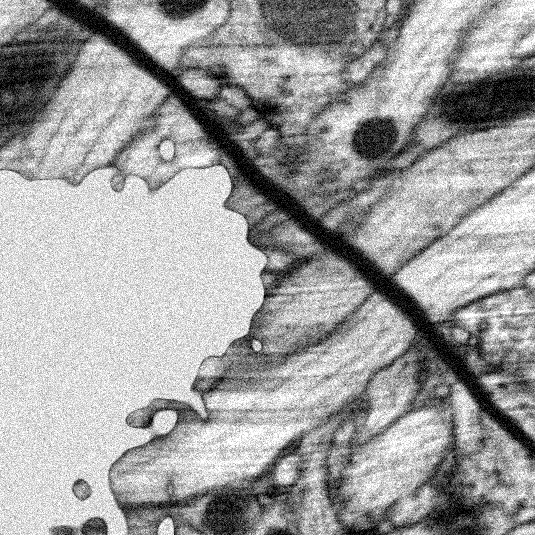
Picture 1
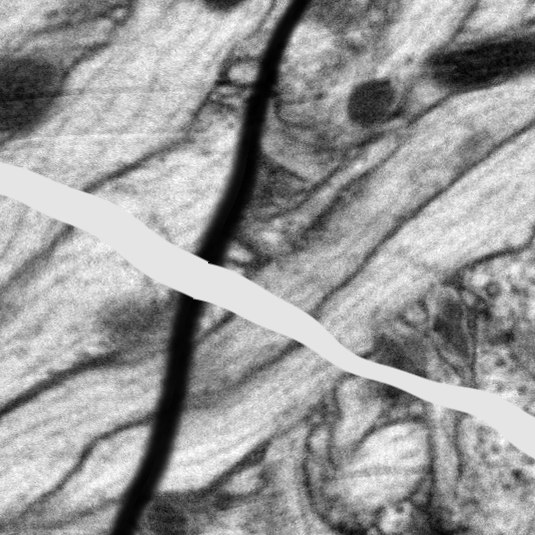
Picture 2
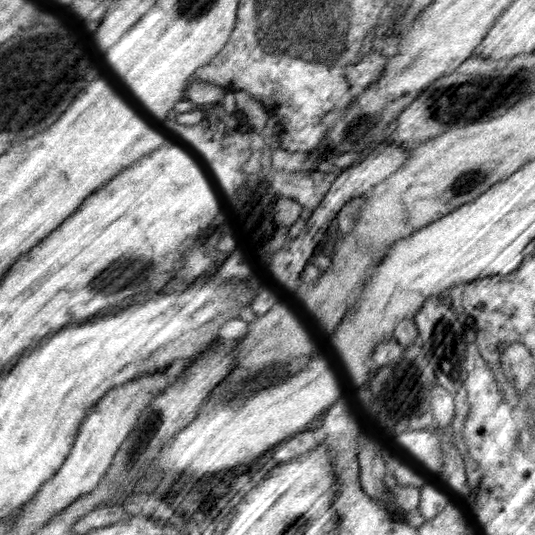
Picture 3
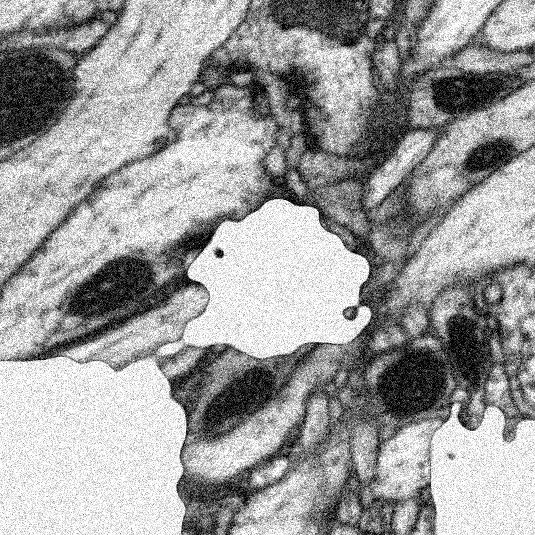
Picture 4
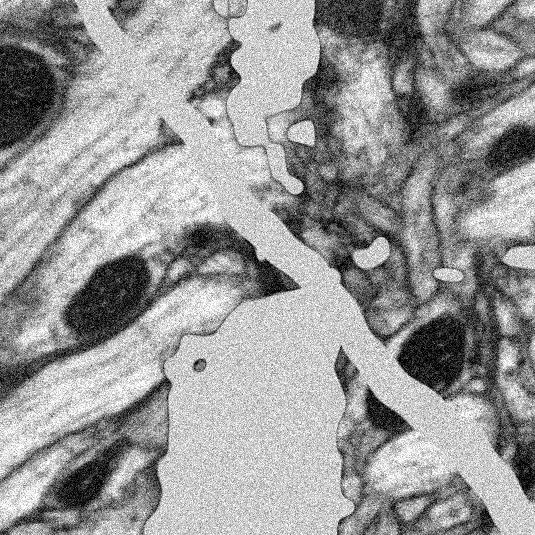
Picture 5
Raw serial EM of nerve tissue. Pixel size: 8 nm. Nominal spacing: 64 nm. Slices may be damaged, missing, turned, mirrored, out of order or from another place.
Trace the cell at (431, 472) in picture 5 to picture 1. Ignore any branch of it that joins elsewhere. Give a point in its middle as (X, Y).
(392, 465)

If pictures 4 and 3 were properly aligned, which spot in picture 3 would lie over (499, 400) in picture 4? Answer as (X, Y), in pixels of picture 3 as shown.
(482, 398)

